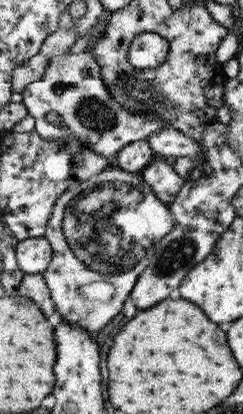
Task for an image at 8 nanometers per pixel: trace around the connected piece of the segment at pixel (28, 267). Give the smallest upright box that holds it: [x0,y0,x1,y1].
[17,235,53,273]

